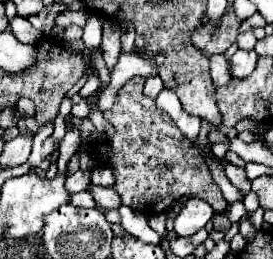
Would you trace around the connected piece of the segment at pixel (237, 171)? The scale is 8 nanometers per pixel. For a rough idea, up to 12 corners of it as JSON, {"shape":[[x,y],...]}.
{"shape":[[226,164],[228,180],[242,196],[250,192],[250,180],[244,168]]}

